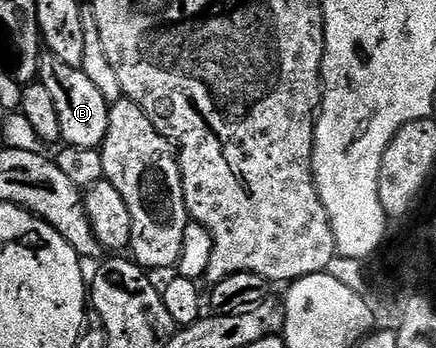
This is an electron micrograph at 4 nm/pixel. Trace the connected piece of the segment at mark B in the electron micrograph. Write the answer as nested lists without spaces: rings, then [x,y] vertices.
[[[42,53],[39,67],[39,80],[51,92],[55,99],[55,108],[59,112],[61,142],[75,148],[99,148],[107,136],[107,120],[111,103],[87,80],[85,71],[79,66],[63,64],[54,54]]]

